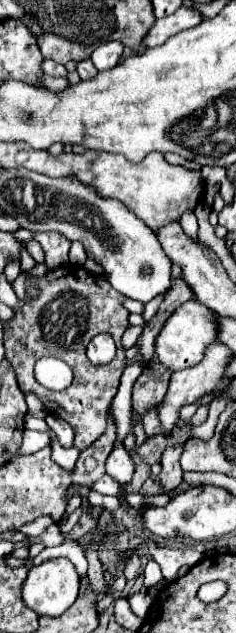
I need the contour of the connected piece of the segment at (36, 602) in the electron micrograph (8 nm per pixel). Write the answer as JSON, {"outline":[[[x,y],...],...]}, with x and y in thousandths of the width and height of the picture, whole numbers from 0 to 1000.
{"outline":[[[284,882],[131,894],[89,926],[89,948],[165,973],[258,973],[335,938],[335,910]]]}

